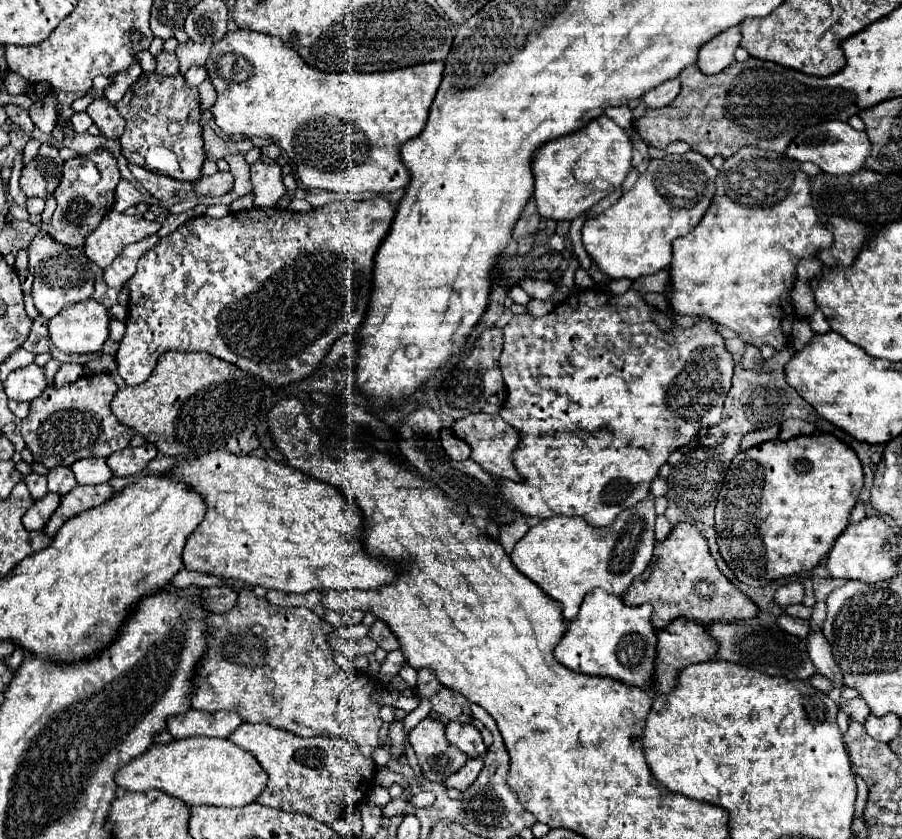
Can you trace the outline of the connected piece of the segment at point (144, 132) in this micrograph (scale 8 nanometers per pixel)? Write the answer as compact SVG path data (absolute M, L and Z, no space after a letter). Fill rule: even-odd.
M159 74L141 76L117 104L119 114L125 118L125 132L121 136L121 148L125 158L131 164L149 168L159 172L157 166L147 164L147 150L151 146L163 146L159 152L151 150L151 156L165 158L167 172L173 174L177 180L193 182L201 178L201 168L205 160L203 150L203 130L201 130L201 98L195 86L189 86L185 78L179 74L175 78L163 78ZM173 160L176 160L175 169Z

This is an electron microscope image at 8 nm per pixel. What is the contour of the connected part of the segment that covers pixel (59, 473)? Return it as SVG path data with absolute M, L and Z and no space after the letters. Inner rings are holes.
M57 466L57 468L49 470L47 478L49 478L49 492L57 492L57 494L61 494L61 496L67 494L67 492L71 492L71 490L77 486L71 468Z

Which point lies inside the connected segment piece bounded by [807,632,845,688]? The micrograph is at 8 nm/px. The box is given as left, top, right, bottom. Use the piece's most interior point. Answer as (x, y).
(819, 650)

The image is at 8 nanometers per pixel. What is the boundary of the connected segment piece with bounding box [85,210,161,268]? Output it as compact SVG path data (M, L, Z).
M111 210L95 232L89 234L85 242L85 254L97 266L107 268L125 246L155 234L161 228L159 222L145 220L143 216L129 216Z

